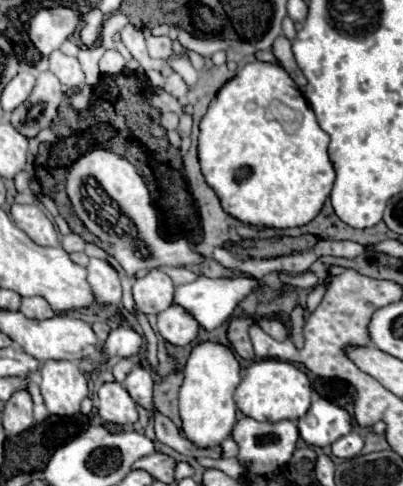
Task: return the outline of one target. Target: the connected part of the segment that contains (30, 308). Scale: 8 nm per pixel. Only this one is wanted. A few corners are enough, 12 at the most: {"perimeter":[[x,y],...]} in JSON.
{"perimeter":[[41,296],[21,300],[27,318],[53,318],[55,312]]}

